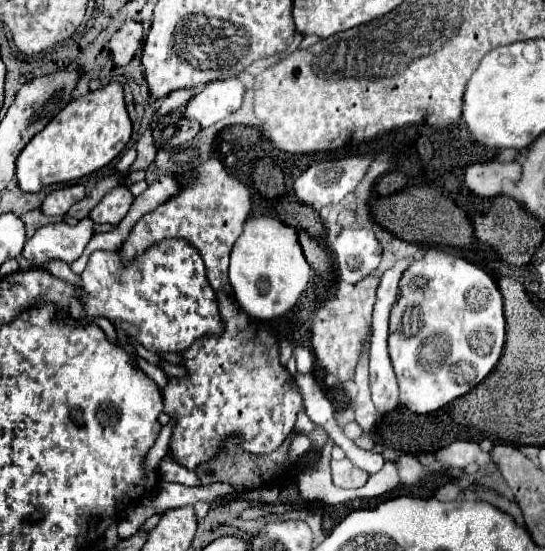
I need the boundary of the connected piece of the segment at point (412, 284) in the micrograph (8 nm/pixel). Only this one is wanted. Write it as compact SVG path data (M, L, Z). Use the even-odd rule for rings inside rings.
M435 248L427 250L423 258L415 260L405 270L389 320L389 354L399 380L401 404L417 414L427 414L467 394L495 368L501 358L503 344L503 296L495 280L485 270L465 258Z

